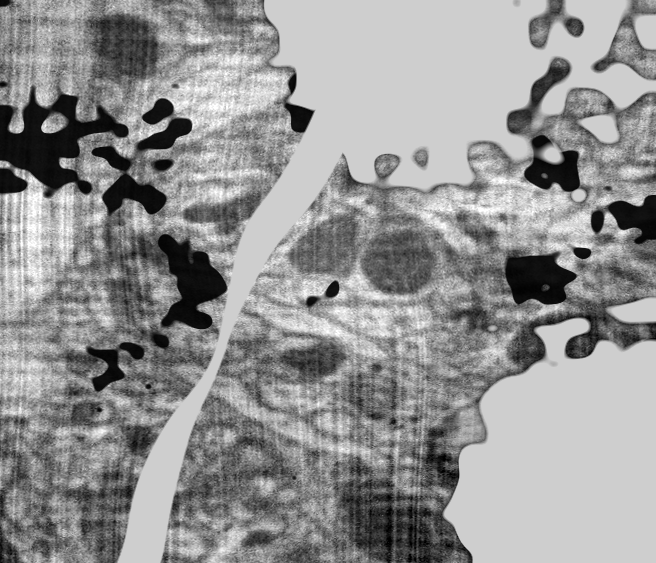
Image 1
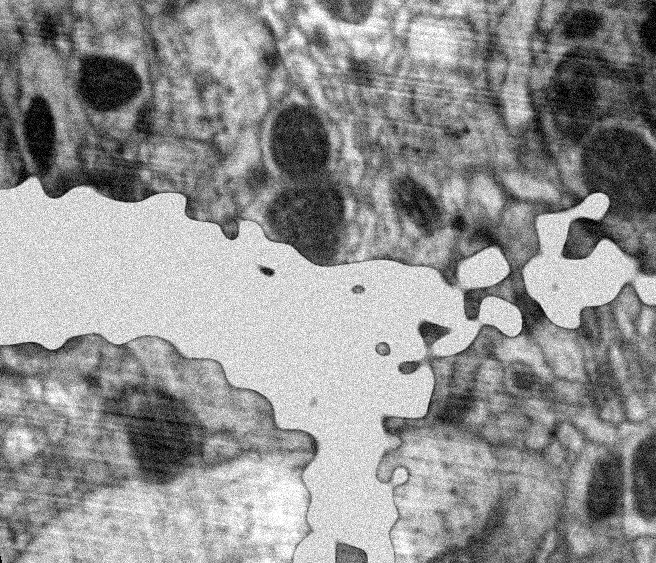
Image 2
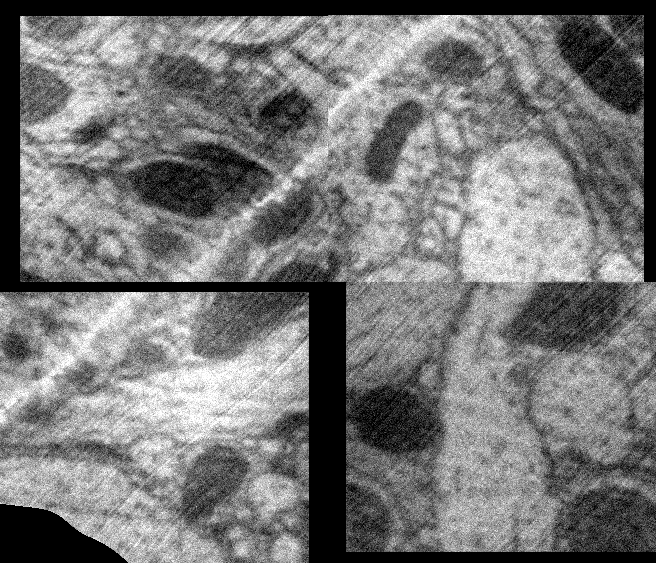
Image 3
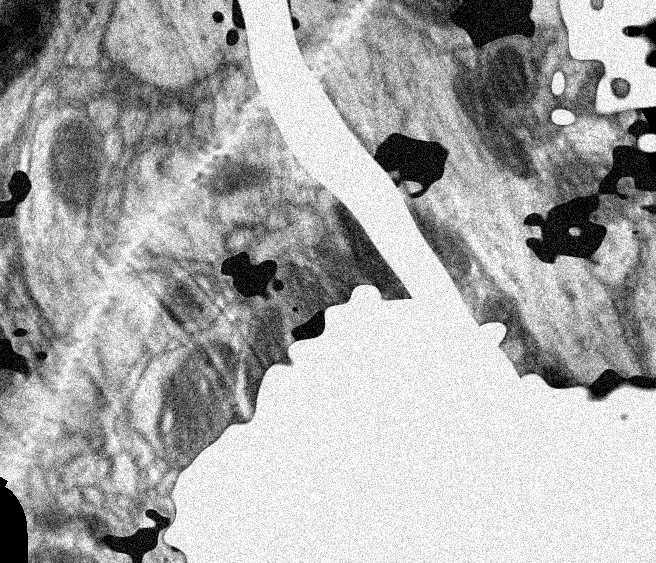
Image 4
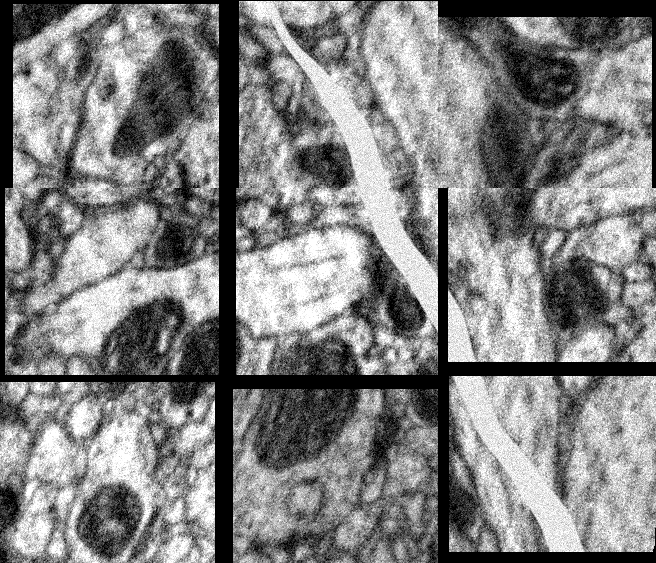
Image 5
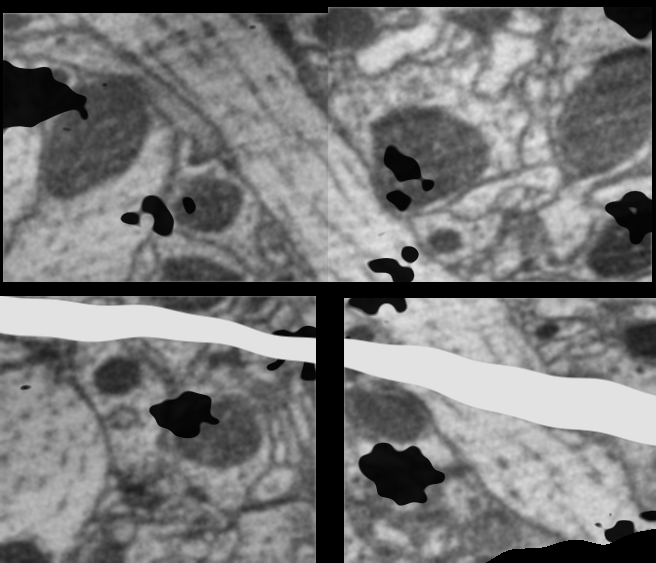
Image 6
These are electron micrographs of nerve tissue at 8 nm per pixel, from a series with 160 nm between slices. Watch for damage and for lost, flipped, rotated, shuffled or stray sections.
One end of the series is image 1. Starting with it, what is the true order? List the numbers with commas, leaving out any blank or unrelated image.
1, 2, 3, 4, 5, 6

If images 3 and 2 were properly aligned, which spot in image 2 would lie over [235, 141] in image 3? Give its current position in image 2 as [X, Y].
[368, 167]

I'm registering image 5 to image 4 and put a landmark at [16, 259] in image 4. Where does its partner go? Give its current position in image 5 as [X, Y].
[73, 125]

